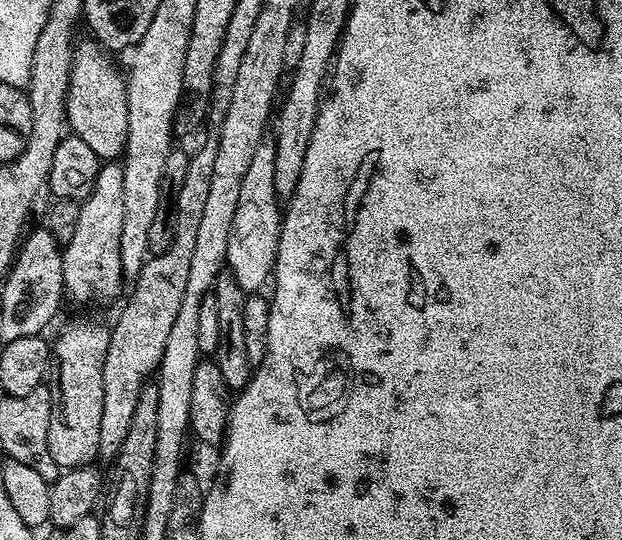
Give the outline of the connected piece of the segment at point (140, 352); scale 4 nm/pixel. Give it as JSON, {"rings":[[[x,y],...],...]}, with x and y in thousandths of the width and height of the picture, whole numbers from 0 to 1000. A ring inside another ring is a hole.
{"rings":[[[338,263],[310,280],[304,298],[304,315],[297,320],[297,343],[291,343],[291,357],[285,357],[285,372],[278,378],[281,394],[281,437],[265,461],[265,469],[243,472],[230,489],[222,517],[215,522],[211,548],[191,583],[191,593],[178,606],[175,624],[175,654],[169,654],[169,750],[162,757],[162,817],[159,819],[161,844],[172,854],[183,852],[185,841],[195,831],[195,817],[207,802],[207,785],[214,781],[214,765],[220,759],[220,739],[240,704],[254,689],[259,661],[265,654],[265,631],[278,609],[278,594],[291,574],[291,557],[297,557],[297,528],[304,528],[304,491],[310,485],[310,461],[317,456],[317,424],[323,419],[323,394],[330,389],[330,372],[336,367],[336,343],[342,330],[342,298],[349,298],[349,276]]]}

